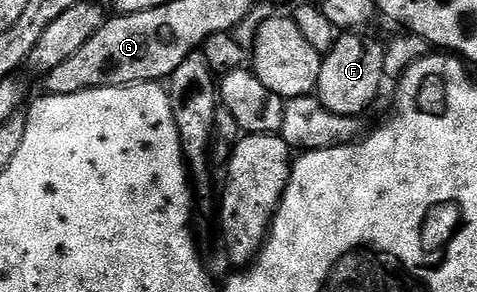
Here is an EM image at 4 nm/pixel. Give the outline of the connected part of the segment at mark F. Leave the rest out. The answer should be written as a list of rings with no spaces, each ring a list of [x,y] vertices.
[[[348,31],[337,36],[335,43],[323,54],[320,63],[320,74],[316,80],[315,96],[330,113],[339,117],[359,118],[376,101],[380,93],[380,84],[386,81],[384,75],[385,46],[375,45],[372,41]]]

